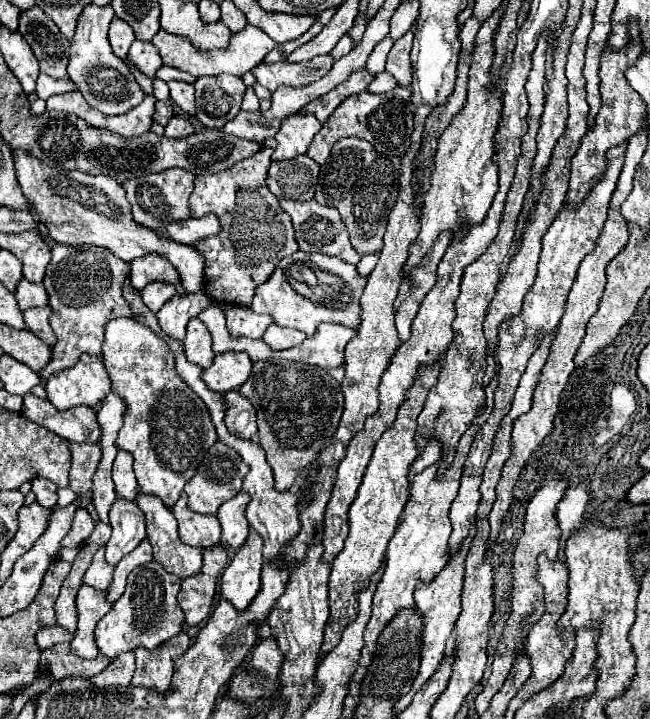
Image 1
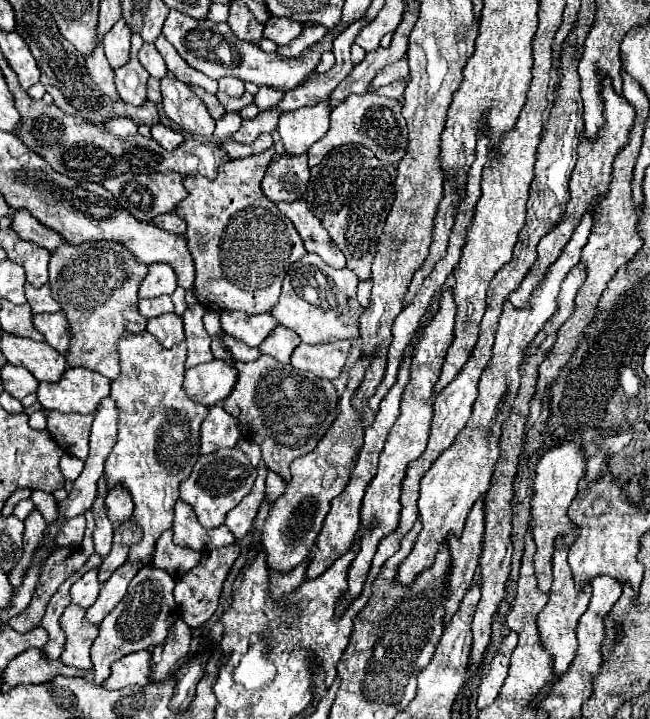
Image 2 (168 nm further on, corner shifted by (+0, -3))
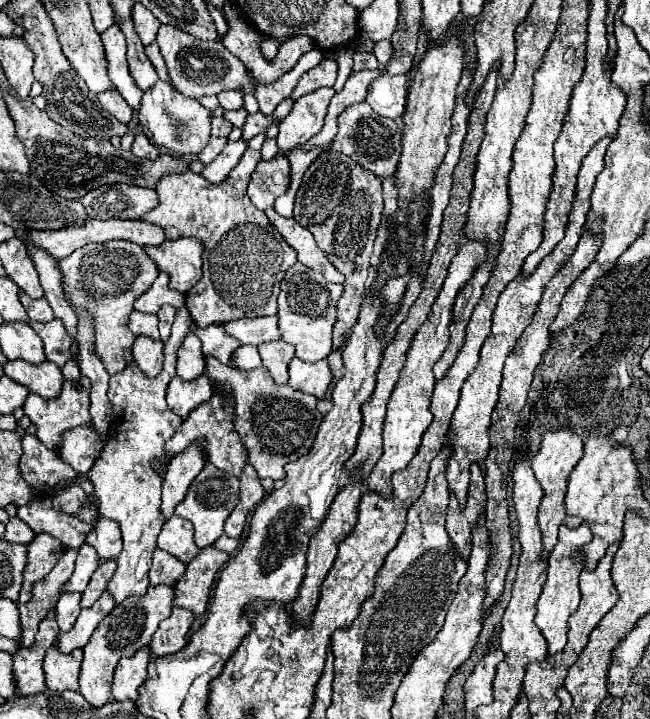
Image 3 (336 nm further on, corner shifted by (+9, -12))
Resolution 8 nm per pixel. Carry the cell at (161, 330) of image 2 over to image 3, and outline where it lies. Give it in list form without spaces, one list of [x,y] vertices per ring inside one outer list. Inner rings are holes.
[[[137,336],[133,344],[133,360],[149,376],[157,376],[163,364],[163,340],[153,340],[149,336]]]

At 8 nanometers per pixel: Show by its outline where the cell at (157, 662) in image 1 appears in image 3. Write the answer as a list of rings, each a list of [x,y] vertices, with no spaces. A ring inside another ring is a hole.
[[[173,608],[171,616],[159,624],[159,630],[155,632],[149,650],[151,660],[161,658],[165,654],[175,654],[187,644],[187,632],[193,624],[195,616],[191,610],[185,608]]]

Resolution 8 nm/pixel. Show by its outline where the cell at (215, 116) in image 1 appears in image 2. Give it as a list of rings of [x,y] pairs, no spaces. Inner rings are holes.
[[[222,77],[222,79],[218,79],[218,85],[220,85],[220,91],[224,91],[232,97],[240,97],[244,93],[244,81],[234,79],[234,77]]]

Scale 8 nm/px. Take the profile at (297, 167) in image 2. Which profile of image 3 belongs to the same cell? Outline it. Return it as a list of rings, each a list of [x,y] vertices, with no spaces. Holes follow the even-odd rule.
[[[277,154],[273,160],[265,162],[261,160],[251,176],[247,194],[251,198],[251,202],[255,204],[255,208],[265,210],[265,208],[273,208],[277,196],[285,194],[291,182],[291,166],[289,160],[285,158],[285,154]]]

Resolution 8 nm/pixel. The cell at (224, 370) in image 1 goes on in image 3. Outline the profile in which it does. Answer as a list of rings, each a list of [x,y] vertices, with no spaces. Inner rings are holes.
[[[205,374],[191,382],[185,382],[175,376],[167,386],[169,410],[173,410],[181,418],[187,418],[193,408],[209,402],[211,396],[213,396],[213,386]]]

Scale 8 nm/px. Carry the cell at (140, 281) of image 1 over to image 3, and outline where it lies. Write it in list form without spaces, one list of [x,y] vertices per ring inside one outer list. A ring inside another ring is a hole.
[[[159,272],[157,280],[135,300],[135,310],[139,312],[157,312],[163,304],[171,304],[175,308],[185,306],[185,298],[181,292],[169,288],[169,276]]]

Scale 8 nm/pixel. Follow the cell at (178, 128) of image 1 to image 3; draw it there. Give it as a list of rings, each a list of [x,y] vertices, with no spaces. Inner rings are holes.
[[[145,134],[135,136],[135,142],[133,142],[131,150],[133,150],[133,154],[137,154],[141,158],[147,158],[147,160],[155,160],[159,156],[159,148],[155,144],[151,144]]]

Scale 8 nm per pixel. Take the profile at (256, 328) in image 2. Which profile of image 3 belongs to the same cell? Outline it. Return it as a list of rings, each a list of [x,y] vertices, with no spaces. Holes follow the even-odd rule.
[[[277,316],[269,318],[243,318],[243,320],[231,320],[223,326],[225,332],[233,338],[237,338],[241,344],[253,344],[259,346],[263,342],[271,342],[281,338],[277,330]]]

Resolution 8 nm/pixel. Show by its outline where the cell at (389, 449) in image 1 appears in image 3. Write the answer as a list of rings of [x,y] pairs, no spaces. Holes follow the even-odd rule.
[[[461,244],[459,246],[457,256],[451,260],[445,284],[443,284],[439,296],[433,302],[431,314],[425,320],[425,324],[417,330],[417,334],[411,342],[405,366],[399,372],[399,382],[395,384],[391,398],[389,398],[389,404],[387,404],[387,416],[385,416],[385,422],[383,422],[383,454],[377,460],[377,464],[373,466],[369,478],[365,480],[365,488],[369,492],[377,492],[383,498],[391,498],[393,496],[393,484],[391,484],[393,472],[403,470],[411,462],[411,458],[417,454],[421,438],[423,438],[425,430],[429,428],[429,424],[433,420],[433,416],[429,412],[431,394],[433,394],[433,386],[435,386],[435,378],[433,378],[431,368],[439,360],[443,350],[447,348],[449,324],[451,324],[455,296],[457,296],[459,288],[475,272],[475,266],[481,264],[481,260],[485,260],[485,244]]]

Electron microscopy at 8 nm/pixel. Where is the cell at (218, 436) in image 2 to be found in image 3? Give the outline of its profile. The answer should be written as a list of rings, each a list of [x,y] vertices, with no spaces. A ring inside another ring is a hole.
[[[191,444],[177,456],[173,456],[169,468],[167,468],[167,478],[163,480],[163,514],[165,518],[173,516],[175,506],[185,498],[185,492],[193,478],[203,470],[207,462],[207,456],[203,452],[203,444]]]

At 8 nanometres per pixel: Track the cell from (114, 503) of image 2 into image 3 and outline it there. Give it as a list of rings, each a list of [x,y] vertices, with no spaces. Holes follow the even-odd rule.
[[[105,516],[97,518],[97,524],[87,536],[87,544],[95,546],[99,560],[109,560],[117,558],[121,552],[121,530],[119,524],[113,520],[107,520]]]

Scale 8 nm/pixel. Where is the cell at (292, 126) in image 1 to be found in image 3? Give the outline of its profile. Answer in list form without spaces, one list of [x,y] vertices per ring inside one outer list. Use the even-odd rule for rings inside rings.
[[[319,88],[311,94],[301,96],[291,114],[279,124],[277,146],[283,154],[301,148],[323,128],[323,118],[327,114],[329,100],[333,98],[333,88]]]

